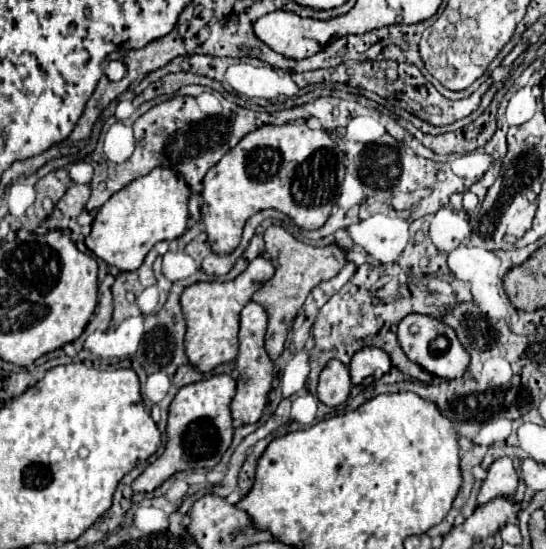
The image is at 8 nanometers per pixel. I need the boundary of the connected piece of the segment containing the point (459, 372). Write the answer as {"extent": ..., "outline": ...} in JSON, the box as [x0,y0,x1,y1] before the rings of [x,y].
{"extent":[398,315,470,379],"outline":[[[406,315],[398,327],[398,343],[402,347],[402,351],[408,355],[410,361],[414,361],[416,365],[420,365],[422,369],[426,369],[428,373],[442,377],[442,379],[456,379],[462,377],[468,363],[470,363],[470,355],[464,351],[464,347],[460,345],[456,333],[452,327],[448,327],[442,319],[438,317],[430,317],[430,315]]]}

